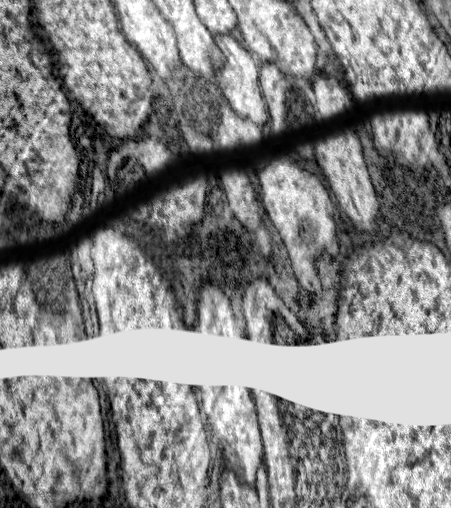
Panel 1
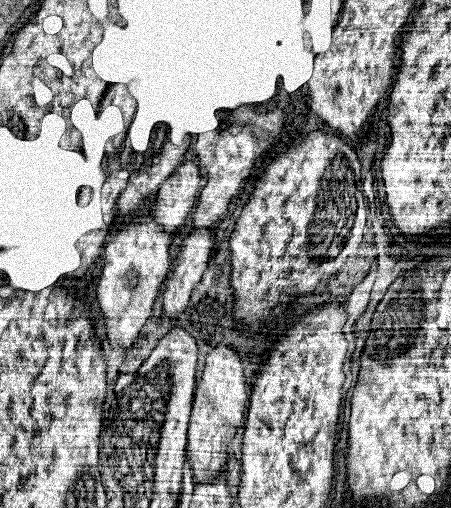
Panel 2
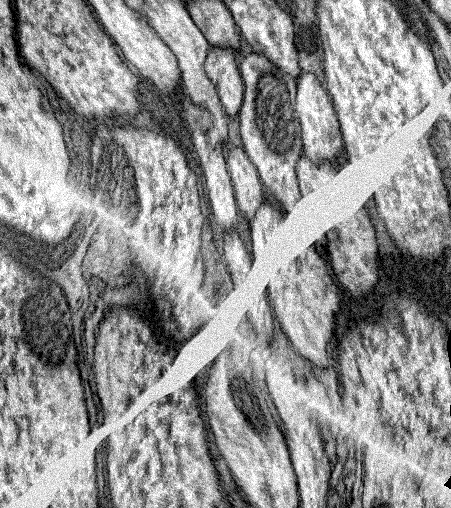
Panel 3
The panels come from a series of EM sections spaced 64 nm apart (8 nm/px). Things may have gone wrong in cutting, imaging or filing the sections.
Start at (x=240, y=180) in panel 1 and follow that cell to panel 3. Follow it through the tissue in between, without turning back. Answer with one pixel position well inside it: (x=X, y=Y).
(x=239, y=264)

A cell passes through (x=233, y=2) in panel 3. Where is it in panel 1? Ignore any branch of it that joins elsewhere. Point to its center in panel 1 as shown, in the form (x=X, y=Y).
(x=271, y=28)

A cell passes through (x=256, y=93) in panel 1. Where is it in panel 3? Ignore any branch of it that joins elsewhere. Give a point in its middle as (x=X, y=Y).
(x=229, y=86)

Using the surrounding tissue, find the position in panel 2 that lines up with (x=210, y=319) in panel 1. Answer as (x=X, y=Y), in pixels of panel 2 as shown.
(x=228, y=373)

